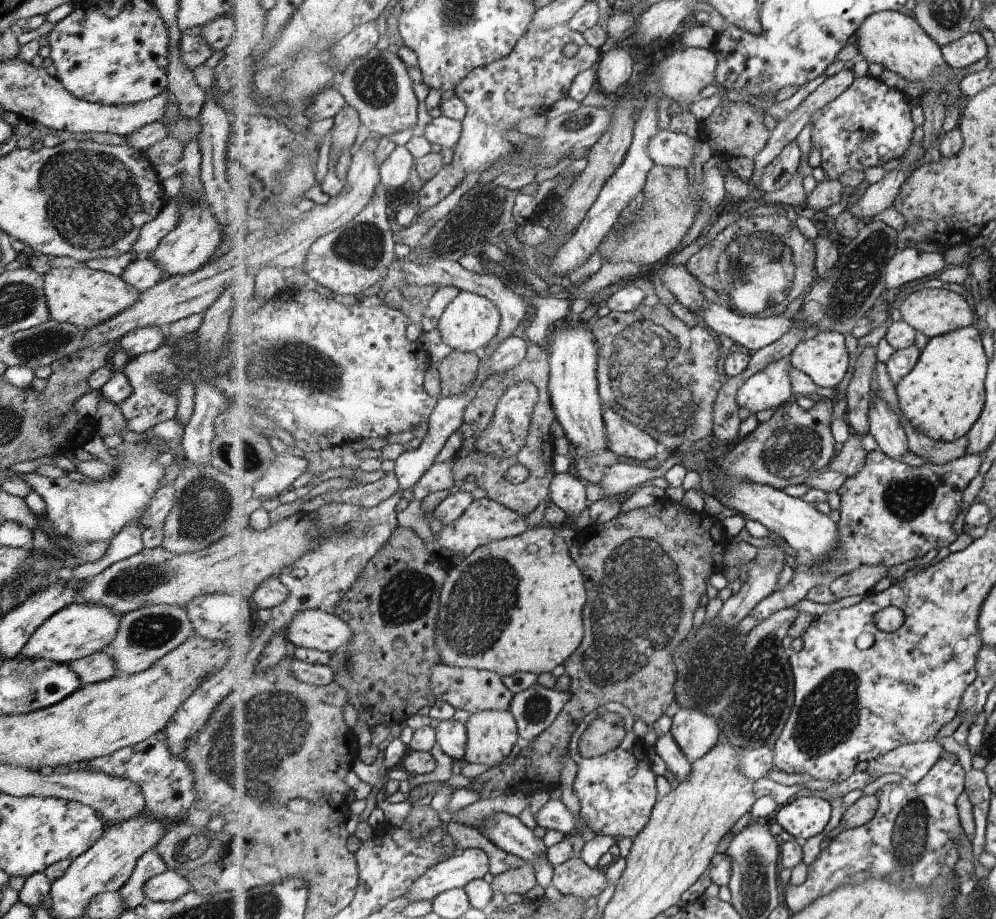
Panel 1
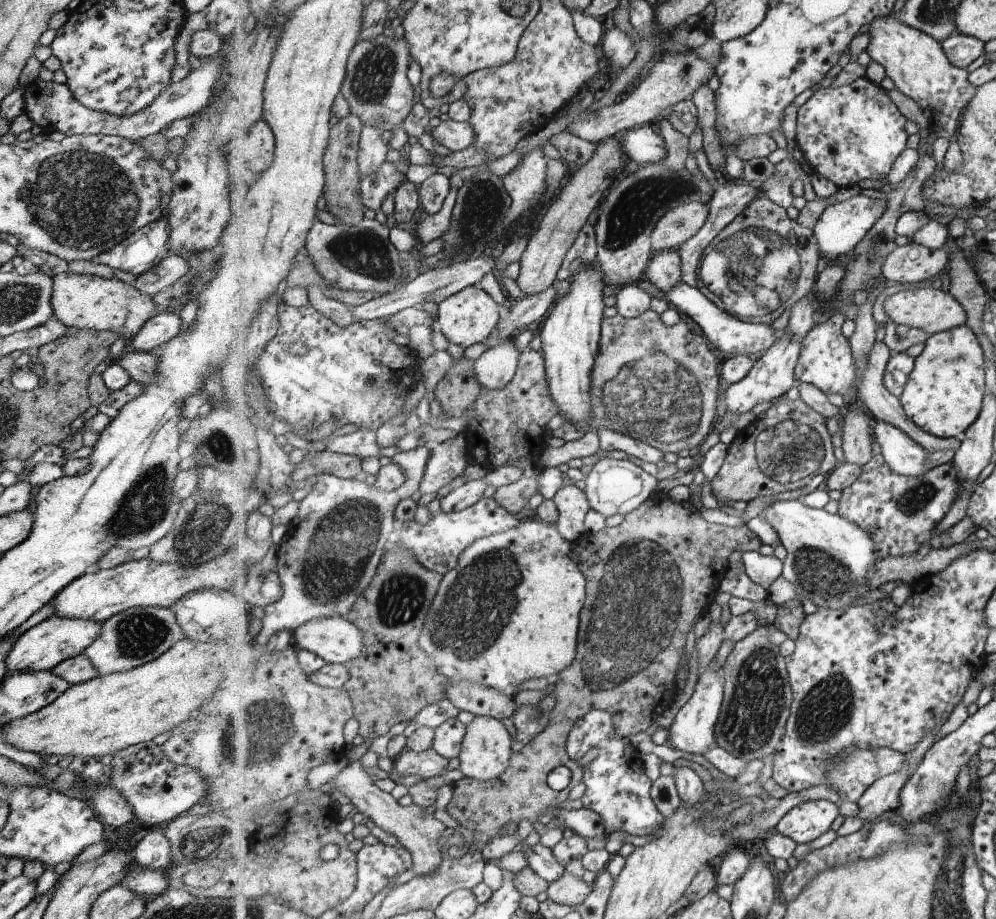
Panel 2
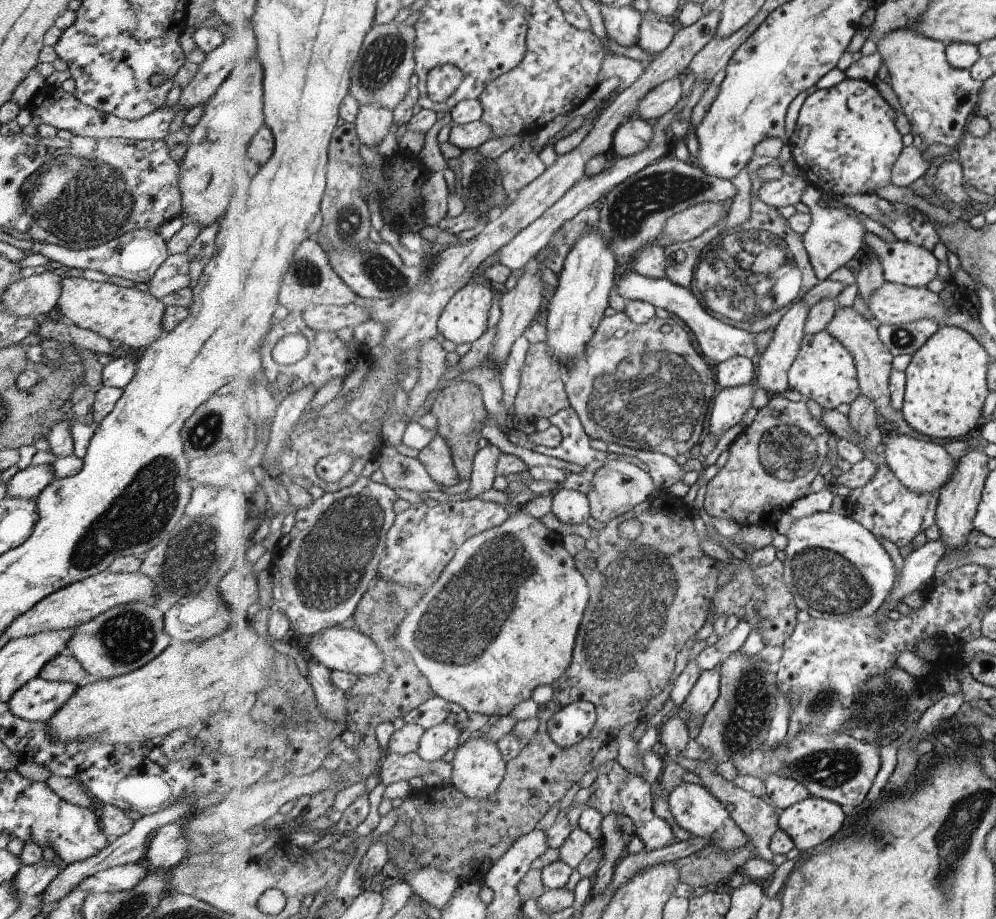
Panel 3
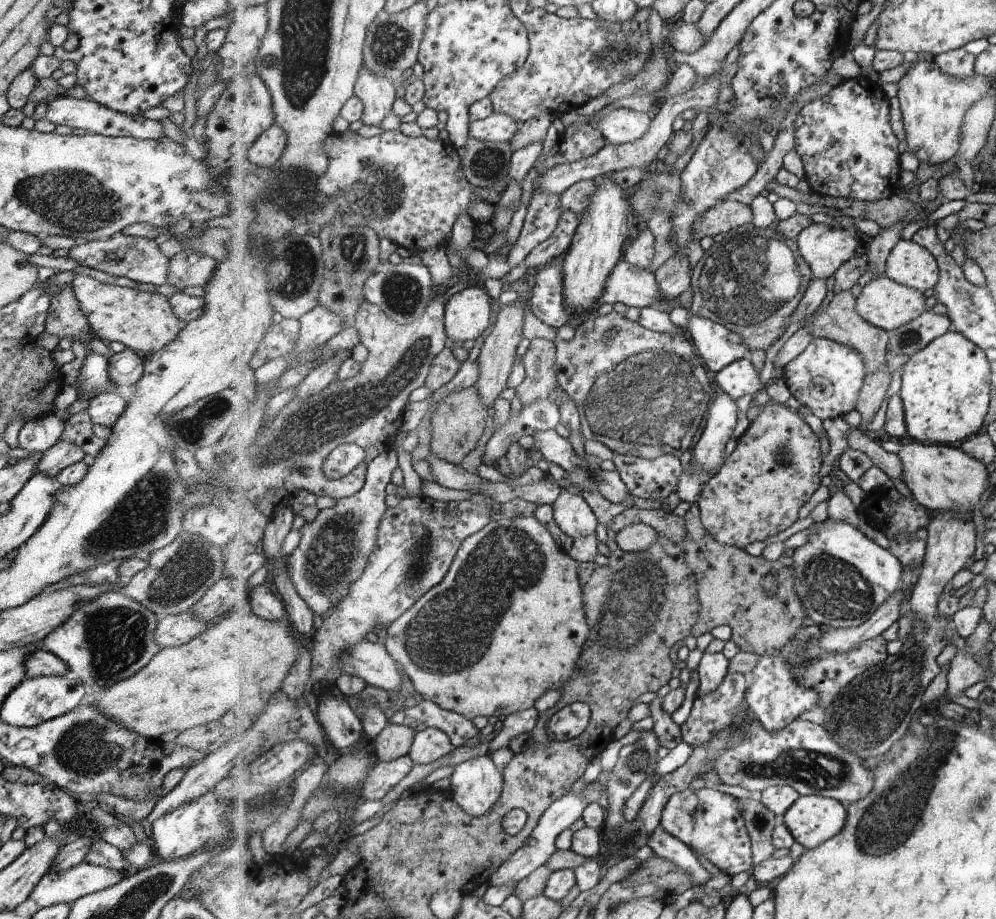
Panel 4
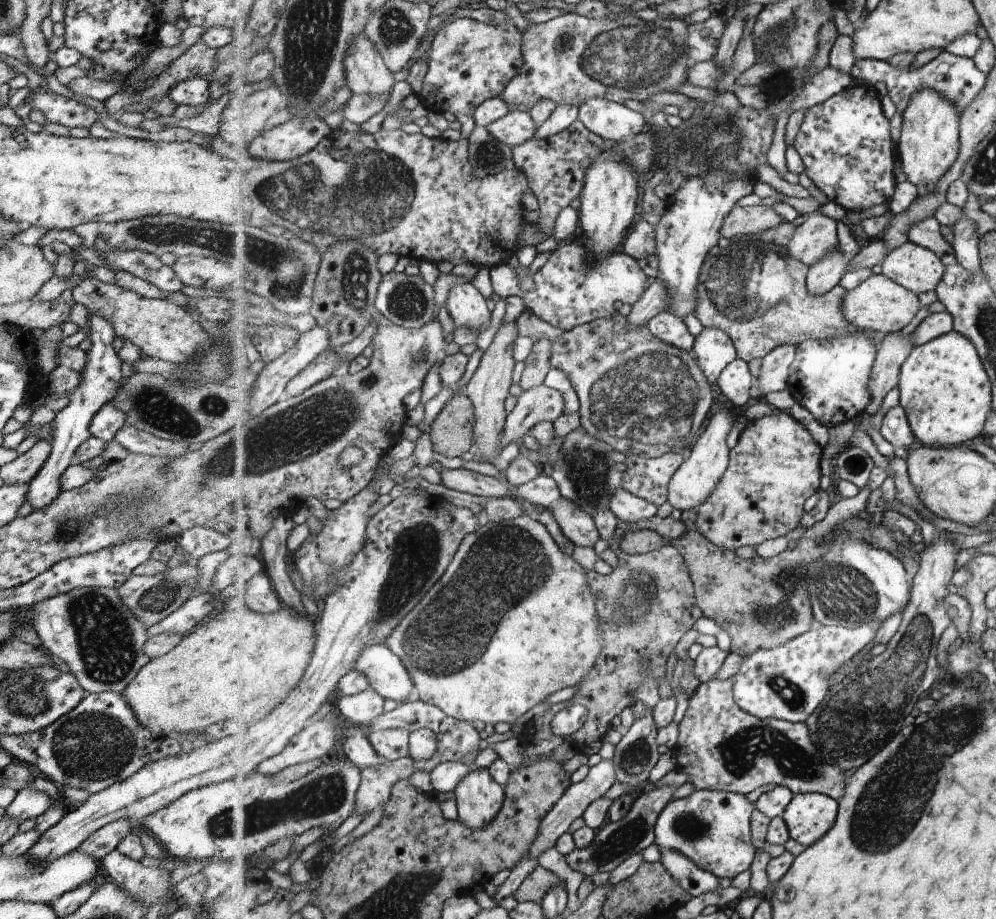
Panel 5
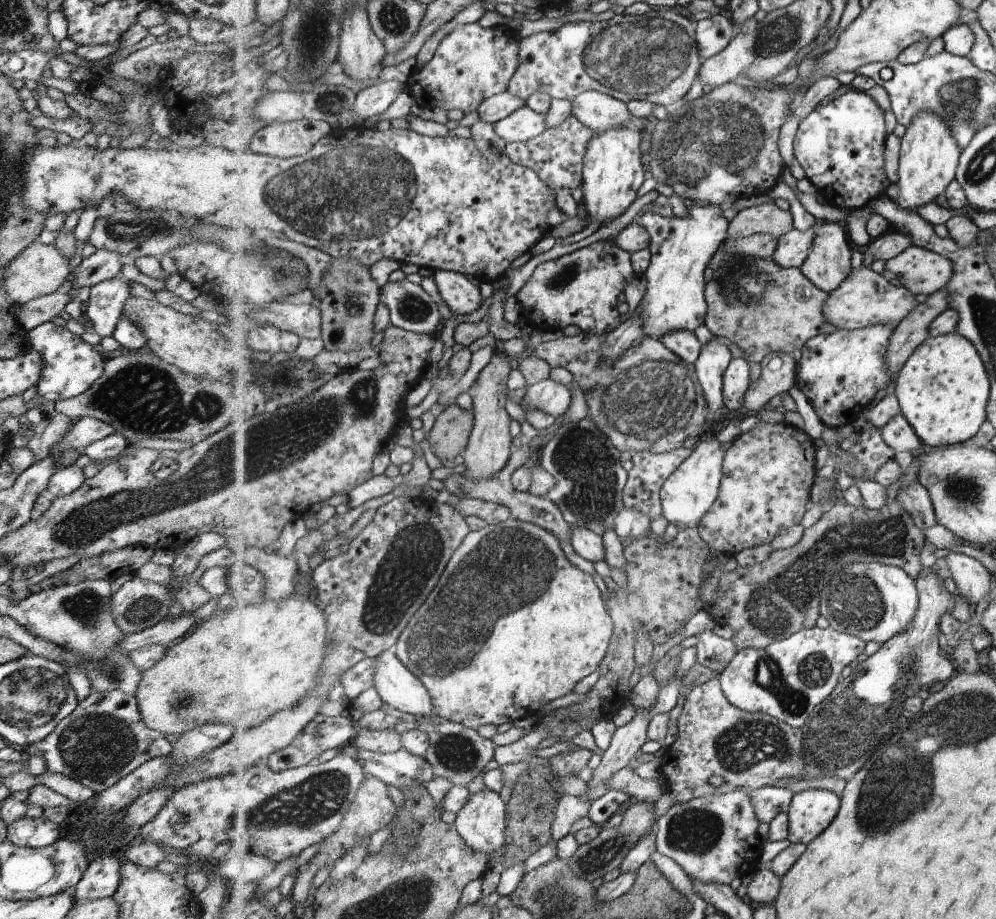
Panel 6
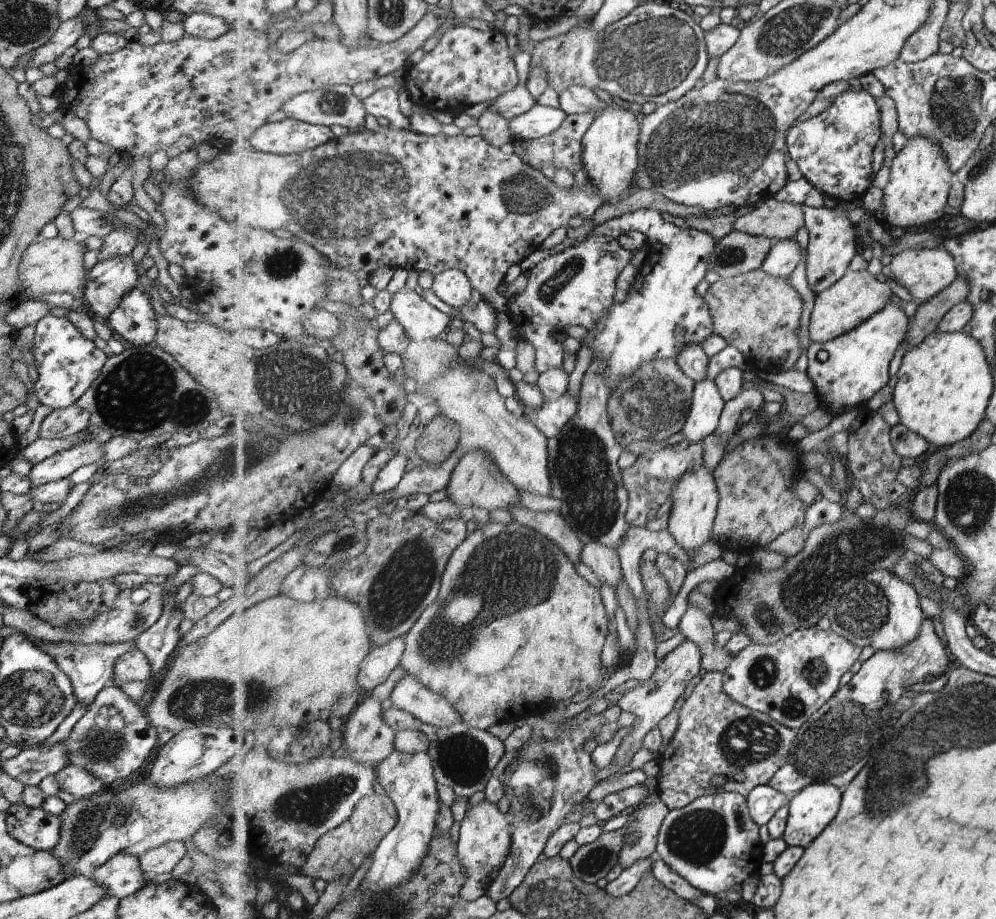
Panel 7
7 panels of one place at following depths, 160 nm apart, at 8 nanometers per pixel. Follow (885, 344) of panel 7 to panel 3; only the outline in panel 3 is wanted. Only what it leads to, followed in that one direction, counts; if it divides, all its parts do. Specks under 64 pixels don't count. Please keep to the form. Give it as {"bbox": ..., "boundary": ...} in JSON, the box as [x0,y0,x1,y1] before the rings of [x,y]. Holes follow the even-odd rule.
{"bbox":[790,329,859,409],"boundary":[[[829,329],[806,335],[799,356],[790,370],[790,386],[805,399],[811,398],[825,409],[839,408],[843,402],[851,404],[859,396],[858,366],[854,355]]]}

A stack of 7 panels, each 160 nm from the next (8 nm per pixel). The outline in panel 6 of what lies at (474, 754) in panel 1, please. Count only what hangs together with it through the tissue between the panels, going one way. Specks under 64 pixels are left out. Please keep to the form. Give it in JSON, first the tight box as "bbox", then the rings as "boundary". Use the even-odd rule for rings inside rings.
{"bbox":[453,786,507,853],"boundary":[[[485,786],[479,792],[469,794],[467,802],[454,813],[453,825],[462,834],[465,842],[475,850],[493,853],[506,842],[507,811],[501,794]]]}

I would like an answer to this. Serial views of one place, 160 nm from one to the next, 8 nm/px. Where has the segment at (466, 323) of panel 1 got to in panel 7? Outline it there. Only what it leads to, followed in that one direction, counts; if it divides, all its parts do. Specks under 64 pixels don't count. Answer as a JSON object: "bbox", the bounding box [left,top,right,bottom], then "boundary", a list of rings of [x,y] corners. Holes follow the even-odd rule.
{"bbox":[431,268,473,308],"boundary":[[[449,268],[434,275],[431,289],[440,300],[458,308],[469,304],[473,294],[470,278],[459,268]]]}

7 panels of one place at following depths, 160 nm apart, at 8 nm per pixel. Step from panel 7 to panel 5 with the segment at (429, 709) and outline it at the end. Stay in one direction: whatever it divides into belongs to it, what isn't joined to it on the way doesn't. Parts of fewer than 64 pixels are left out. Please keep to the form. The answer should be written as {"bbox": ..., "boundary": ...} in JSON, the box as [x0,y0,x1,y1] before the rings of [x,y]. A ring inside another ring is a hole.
{"bbox":[355,644,417,703],"boundary":[[[386,644],[370,646],[359,657],[355,670],[361,671],[379,694],[397,703],[407,703],[417,690],[402,658]]]}

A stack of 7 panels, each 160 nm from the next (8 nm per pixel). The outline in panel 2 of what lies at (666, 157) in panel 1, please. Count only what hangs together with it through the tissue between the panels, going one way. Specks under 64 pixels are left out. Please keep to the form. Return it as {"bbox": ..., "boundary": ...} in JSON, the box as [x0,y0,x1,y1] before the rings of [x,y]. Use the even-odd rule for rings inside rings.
{"bbox":[620,124,667,167],"boundary":[[[640,124],[636,128],[628,129],[620,135],[620,141],[624,153],[638,167],[656,164],[667,156],[663,136],[652,124]]]}

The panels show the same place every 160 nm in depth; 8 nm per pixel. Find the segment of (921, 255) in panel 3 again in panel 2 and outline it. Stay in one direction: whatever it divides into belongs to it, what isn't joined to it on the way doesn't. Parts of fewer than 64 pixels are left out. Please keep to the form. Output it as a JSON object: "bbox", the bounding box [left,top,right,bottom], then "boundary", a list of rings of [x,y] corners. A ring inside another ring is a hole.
{"bbox":[883,243,950,286],"boundary":[[[919,243],[895,248],[883,264],[883,276],[888,283],[915,286],[943,272],[950,262],[949,248],[931,250]]]}

